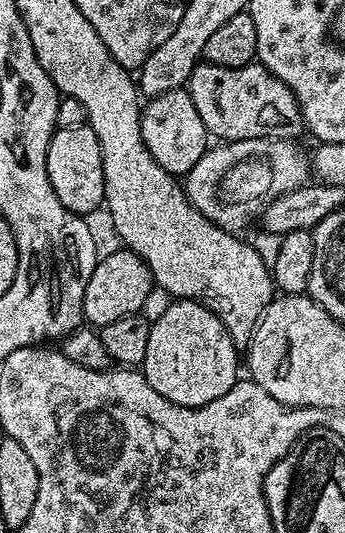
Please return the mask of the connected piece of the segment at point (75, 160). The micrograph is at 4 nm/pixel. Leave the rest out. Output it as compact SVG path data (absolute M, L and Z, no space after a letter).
M89 125L56 128L51 135L47 151L47 169L49 182L61 202L71 212L88 214L95 207L104 203L103 199L103 159L101 146L97 142L97 134Z

